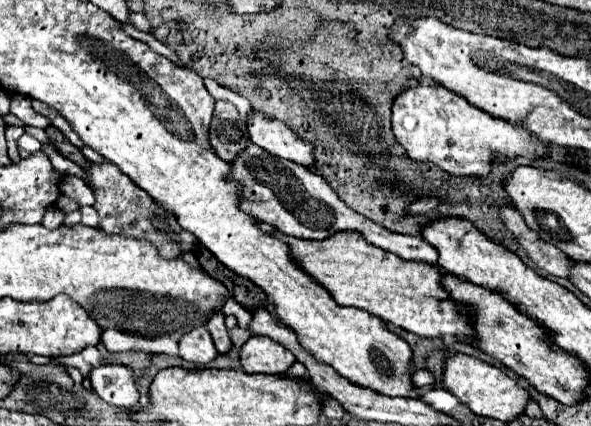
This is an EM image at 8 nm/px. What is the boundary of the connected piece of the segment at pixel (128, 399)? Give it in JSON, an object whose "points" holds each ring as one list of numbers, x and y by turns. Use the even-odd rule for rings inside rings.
{"points":[[120,364,96,366,90,374,90,380,96,394,110,406,134,408,138,404,140,394,136,388,136,378,128,366]]}

